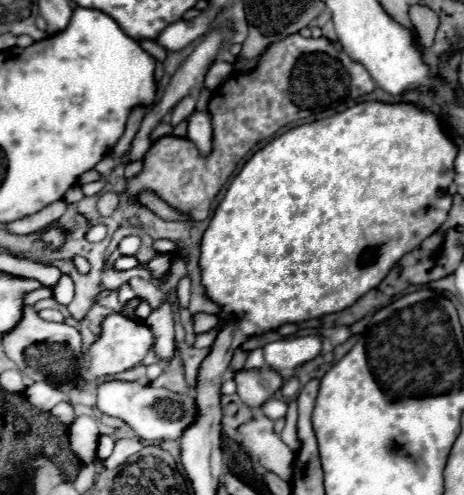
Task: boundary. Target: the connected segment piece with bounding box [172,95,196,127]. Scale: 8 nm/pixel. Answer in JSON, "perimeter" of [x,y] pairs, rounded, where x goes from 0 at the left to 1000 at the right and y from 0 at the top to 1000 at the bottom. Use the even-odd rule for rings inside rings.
{"perimeter":[[[414,192],[397,196],[375,220],[371,220],[371,253],[379,257],[388,244],[397,244],[401,236],[409,236],[418,228],[418,212],[422,212],[422,200]]]}

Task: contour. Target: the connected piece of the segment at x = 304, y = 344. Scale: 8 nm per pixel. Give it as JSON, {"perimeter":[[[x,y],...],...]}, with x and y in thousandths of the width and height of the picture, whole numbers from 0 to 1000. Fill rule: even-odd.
{"perimeter":[[[664,677],[664,681],[629,681],[629,685],[603,685],[591,693],[578,693],[569,701],[569,729],[591,749],[612,745],[638,745],[651,733],[677,725],[690,713],[690,681]]]}

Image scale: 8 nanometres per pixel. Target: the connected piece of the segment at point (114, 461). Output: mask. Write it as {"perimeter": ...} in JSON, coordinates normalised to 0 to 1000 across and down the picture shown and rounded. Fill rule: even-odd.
{"perimeter":[[[284,887],[254,891],[250,903],[246,903],[246,915],[224,931],[224,939],[228,939],[233,947],[246,947],[246,943],[254,943],[254,935],[272,931],[272,923],[284,919],[284,915],[289,915],[289,891],[284,891]]]}

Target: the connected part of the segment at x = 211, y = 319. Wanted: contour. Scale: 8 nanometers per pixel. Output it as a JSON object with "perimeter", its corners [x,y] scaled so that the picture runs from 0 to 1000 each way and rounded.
{"perimeter":[[[431,632],[418,640],[418,669],[422,673],[444,673],[444,669],[457,669],[470,653],[470,640],[466,636],[444,636],[444,632]]]}

